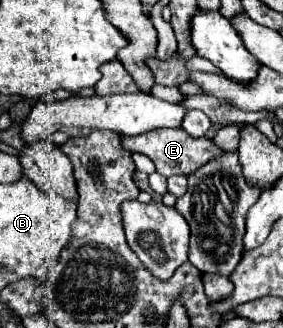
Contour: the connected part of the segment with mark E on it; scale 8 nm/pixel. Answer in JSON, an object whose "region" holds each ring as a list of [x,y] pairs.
{"region":[[[158,129],[158,133],[144,133],[142,137],[122,137],[122,143],[130,151],[144,153],[156,165],[156,171],[164,177],[172,175],[190,175],[212,159],[222,157],[222,149],[214,145],[212,139],[194,139],[184,129]]]}

